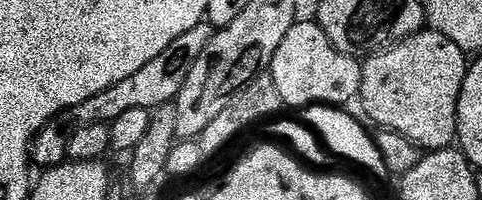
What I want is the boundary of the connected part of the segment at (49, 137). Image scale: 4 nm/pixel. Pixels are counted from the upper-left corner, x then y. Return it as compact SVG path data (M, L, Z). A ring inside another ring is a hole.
M203 21L196 25L196 29L188 29L188 33L183 33L160 53L153 61L148 61L140 73L132 73L132 77L119 81L117 85L112 85L112 89L104 89L104 93L96 93L96 97L88 97L80 106L73 111L64 111L61 116L53 120L52 126L42 128L36 142L32 147L32 159L35 164L38 163L42 169L56 167L60 163L67 162L66 150L70 133L74 130L77 122L81 125L92 125L93 123L105 123L109 125L120 117L120 113L128 113L128 109L144 109L153 111L155 107L165 103L174 103L178 98L180 89L184 89L184 81L188 81L188 73L192 73L192 65L196 65L196 57L204 53L204 45L213 37L215 28L211 27L209 22Z

